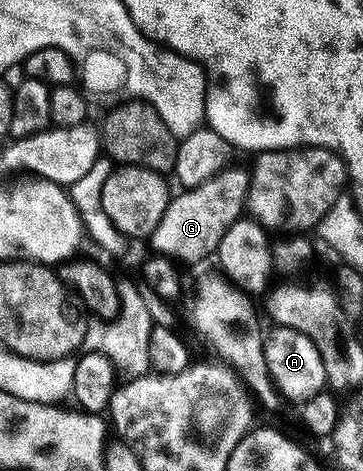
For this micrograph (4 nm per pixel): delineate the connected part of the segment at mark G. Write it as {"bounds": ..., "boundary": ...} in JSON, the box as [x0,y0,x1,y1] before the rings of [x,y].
{"bounds":[151,165,250,264],"boundary":[[[236,165],[230,166],[224,171],[220,171],[215,177],[211,177],[207,181],[203,181],[203,185],[198,187],[190,187],[182,190],[182,195],[174,194],[169,200],[167,209],[163,213],[163,221],[159,221],[159,225],[155,229],[155,233],[151,236],[151,244],[158,256],[167,260],[172,260],[174,264],[181,263],[197,263],[200,259],[205,259],[216,252],[219,241],[223,241],[223,233],[227,233],[227,229],[236,221],[242,218],[243,212],[246,210],[249,202],[249,177],[250,172],[245,171]]]}

